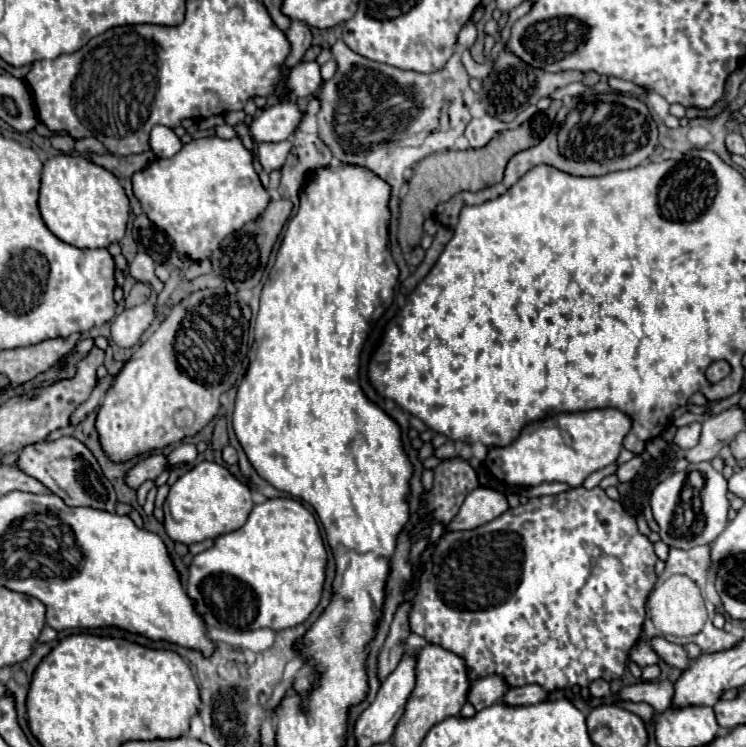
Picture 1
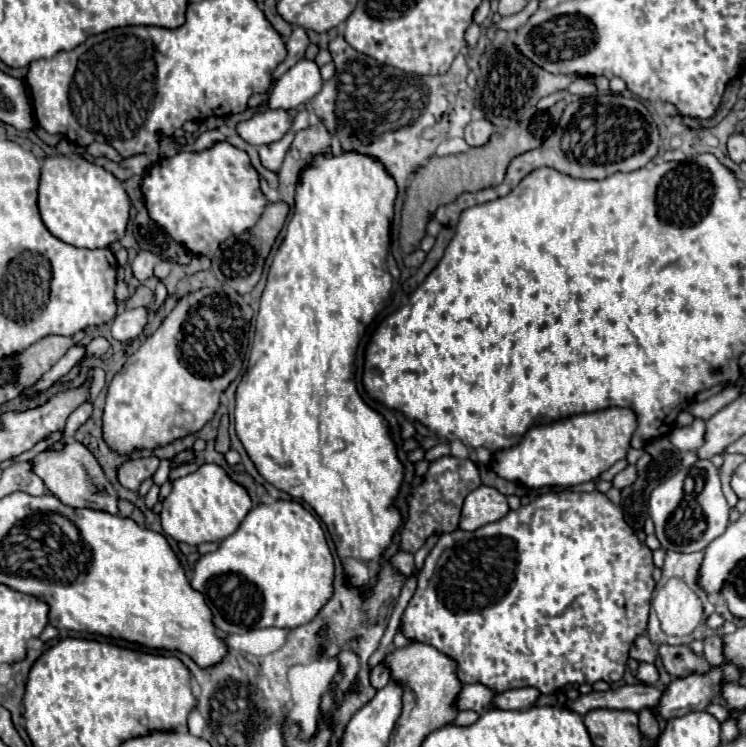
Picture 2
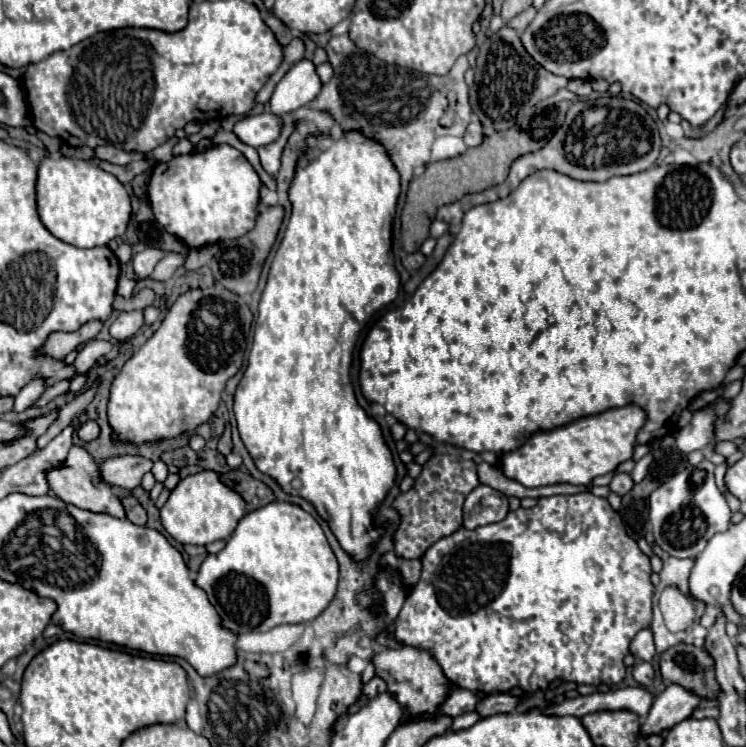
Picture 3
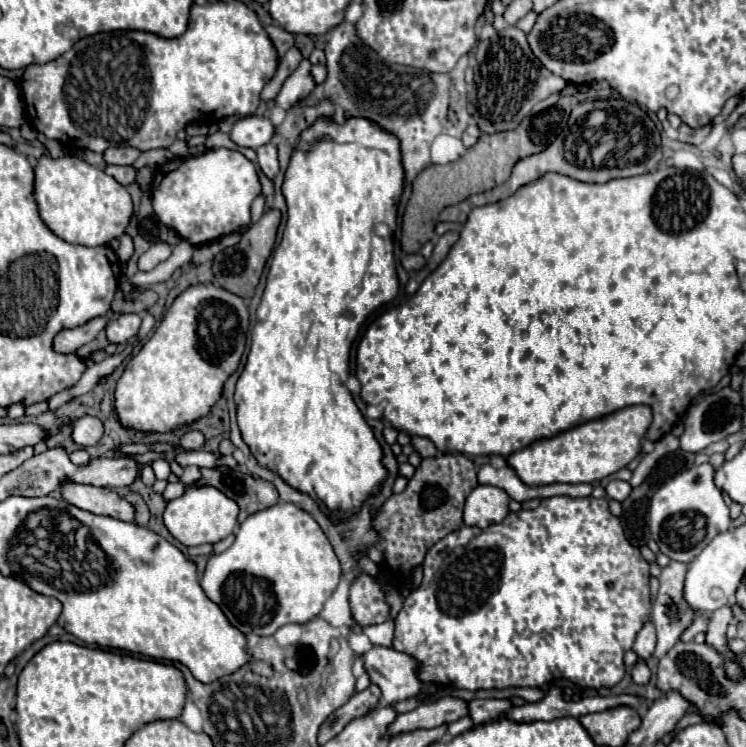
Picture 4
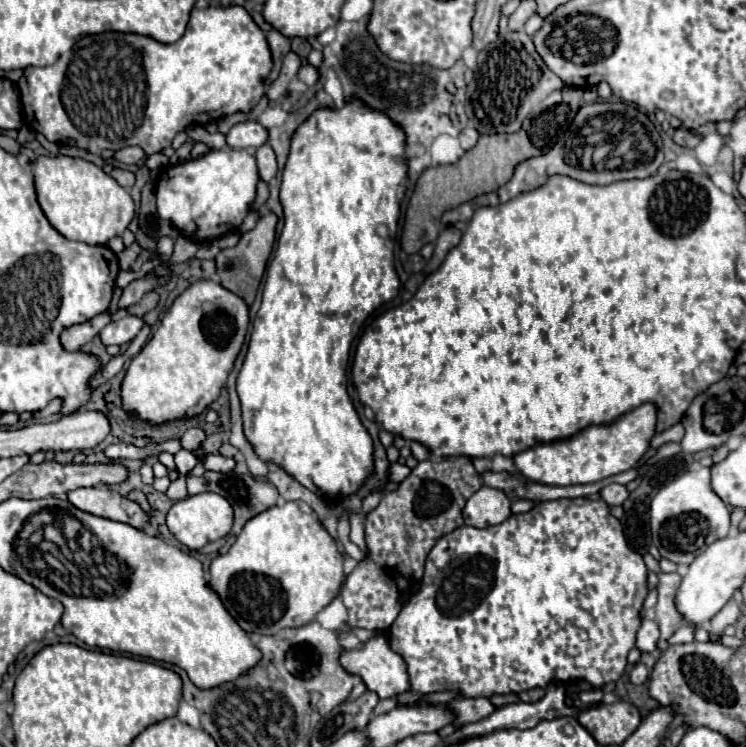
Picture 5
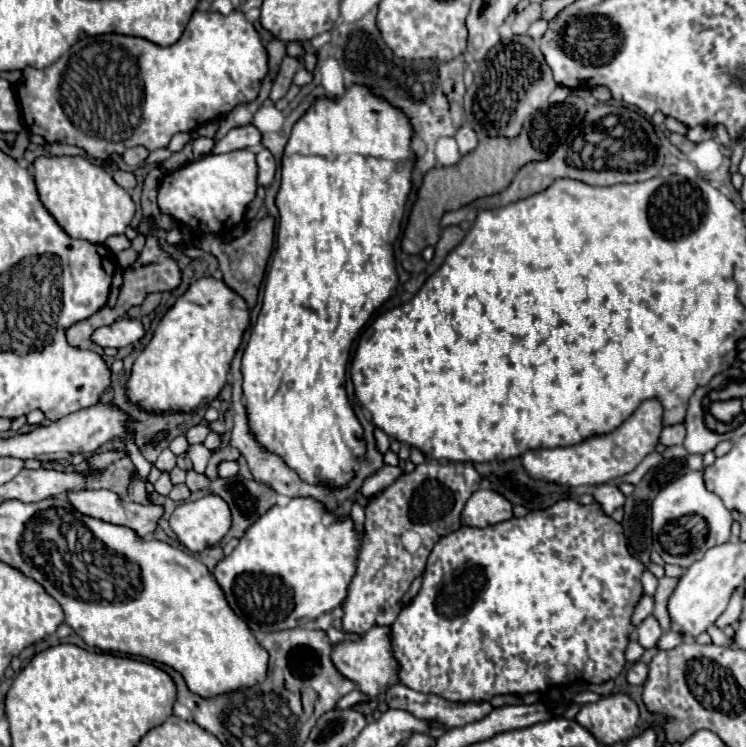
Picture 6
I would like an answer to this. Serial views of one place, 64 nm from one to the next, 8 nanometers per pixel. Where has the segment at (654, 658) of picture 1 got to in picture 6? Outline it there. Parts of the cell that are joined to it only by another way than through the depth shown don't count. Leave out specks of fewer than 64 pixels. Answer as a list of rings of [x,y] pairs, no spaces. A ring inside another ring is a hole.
[[[648,616],[638,628],[636,628],[636,634],[638,634],[638,642],[642,648],[654,648],[662,636],[662,628],[658,624],[658,620],[654,616]]]

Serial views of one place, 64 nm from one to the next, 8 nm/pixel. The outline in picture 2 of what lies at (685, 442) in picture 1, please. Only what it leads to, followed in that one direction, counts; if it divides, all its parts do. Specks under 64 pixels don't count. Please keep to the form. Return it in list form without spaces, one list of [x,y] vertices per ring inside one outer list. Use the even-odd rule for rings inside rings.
[[[696,418],[690,426],[686,428],[674,428],[670,434],[670,442],[678,448],[678,450],[696,450],[700,448],[700,444],[704,442],[704,420]]]

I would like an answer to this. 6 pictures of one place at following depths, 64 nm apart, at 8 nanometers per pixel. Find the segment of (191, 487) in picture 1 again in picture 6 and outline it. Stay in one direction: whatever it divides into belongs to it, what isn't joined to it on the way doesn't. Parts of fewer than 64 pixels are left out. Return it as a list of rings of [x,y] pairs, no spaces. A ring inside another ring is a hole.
[[[216,494],[182,502],[170,516],[170,528],[190,552],[202,552],[230,530],[230,508]]]

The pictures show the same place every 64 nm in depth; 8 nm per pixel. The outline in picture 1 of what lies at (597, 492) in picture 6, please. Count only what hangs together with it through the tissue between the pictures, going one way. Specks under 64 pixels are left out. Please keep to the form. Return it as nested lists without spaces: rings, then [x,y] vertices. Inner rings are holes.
[[[636,454],[632,460],[628,460],[628,462],[624,462],[622,466],[618,466],[618,478],[620,478],[620,482],[628,482],[628,480],[632,480],[634,476],[636,476],[636,472],[638,472],[638,468],[642,466],[642,456],[640,454]]]

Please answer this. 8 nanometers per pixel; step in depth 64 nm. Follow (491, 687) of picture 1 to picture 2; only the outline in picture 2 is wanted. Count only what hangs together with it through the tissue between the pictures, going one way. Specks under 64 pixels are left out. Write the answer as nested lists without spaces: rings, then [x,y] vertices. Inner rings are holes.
[[[466,684],[456,700],[460,710],[474,710],[478,714],[482,714],[484,710],[490,708],[492,700],[494,700],[496,692],[492,692],[492,688],[484,686],[484,684]]]

